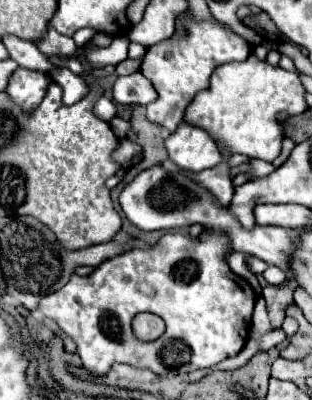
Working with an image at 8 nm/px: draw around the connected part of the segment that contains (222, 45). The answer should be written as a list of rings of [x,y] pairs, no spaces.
[[[195,22],[183,36],[171,36],[151,46],[141,62],[141,72],[153,82],[159,98],[147,104],[147,118],[159,126],[167,126],[169,132],[185,120],[185,108],[191,104],[197,92],[209,88],[211,72],[223,62],[244,61],[251,52],[251,45],[241,36],[225,30],[213,22]]]

